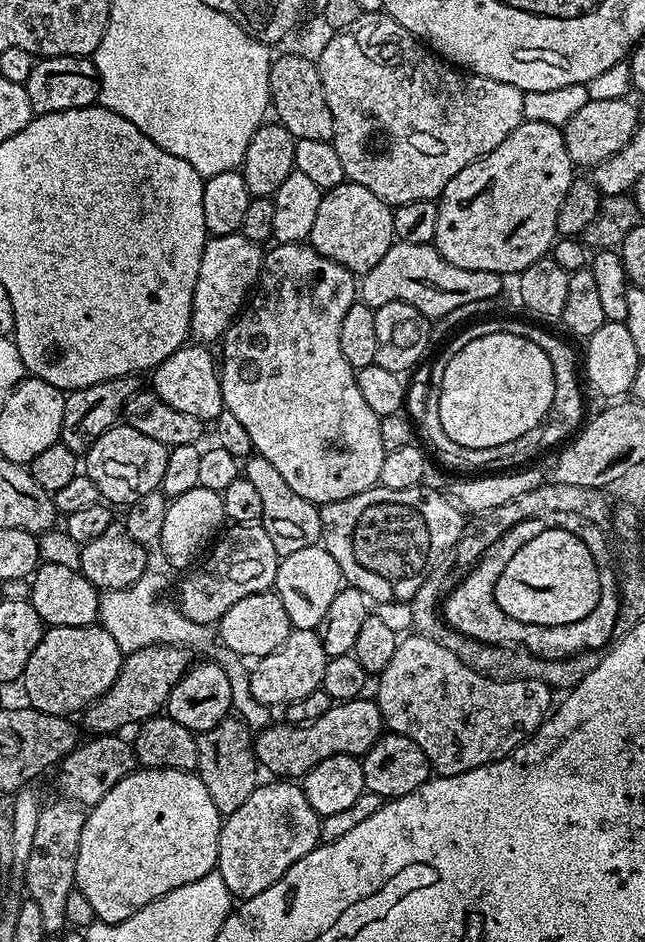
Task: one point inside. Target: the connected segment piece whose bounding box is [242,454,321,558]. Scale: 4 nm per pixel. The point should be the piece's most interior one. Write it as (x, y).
(293, 523)

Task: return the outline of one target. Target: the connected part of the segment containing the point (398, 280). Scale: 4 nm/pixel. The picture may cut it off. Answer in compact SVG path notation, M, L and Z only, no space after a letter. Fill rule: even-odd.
M393 243L386 254L382 254L382 262L374 266L374 270L363 273L358 284L359 299L366 306L374 310L386 306L386 302L401 300L410 306L414 306L429 318L445 316L450 314L450 310L458 310L458 306L466 306L466 302L478 302L479 300L495 301L494 298L503 290L504 284L501 273L490 270L462 270L462 266L454 266L442 258L440 251L432 244L402 244Z

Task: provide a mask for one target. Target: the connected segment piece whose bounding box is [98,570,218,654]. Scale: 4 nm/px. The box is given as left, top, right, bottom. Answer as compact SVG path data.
M149 570L142 574L142 578L138 578L138 582L134 582L122 590L100 592L98 623L101 628L106 630L106 634L110 634L110 638L114 638L114 642L118 642L121 652L127 654L134 650L142 650L146 646L154 646L155 644L179 644L189 650L217 647L217 633L209 625L190 622L190 618L186 618L186 614L182 614L179 607L173 606L173 603L171 606L168 601L160 597L167 584L168 580L162 573Z

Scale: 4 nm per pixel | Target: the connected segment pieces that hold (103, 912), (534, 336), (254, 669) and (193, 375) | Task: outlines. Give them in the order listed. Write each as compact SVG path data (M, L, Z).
M141 767L122 778L85 815L76 855L75 891L86 894L99 923L122 922L130 914L138 914L142 906L170 894L170 890L190 886L190 882L198 882L198 878L217 871L221 823L218 806L214 806L210 790L206 790L195 771Z
M488 318L483 322L473 322L461 327L459 331L447 341L447 343L449 342L447 351L449 353L457 352L458 350L462 350L462 346L466 346L466 342L474 342L474 338L482 338L486 334L494 334L495 332L513 332L522 338L526 338L530 342L534 342L534 346L541 348L550 358L550 366L554 370L554 397L556 397L556 404L550 402L552 424L547 424L548 432L544 432L544 447L546 450L552 450L557 446L563 445L565 441L575 436L585 423L584 392L580 389L580 380L582 384L582 368L578 363L577 349L575 352L575 350L567 344L569 341L565 339L563 335L560 335L561 337L555 336L554 333L547 332L547 330L544 329L547 327L541 326L536 322L529 322L527 319L524 320L492 321L492 318Z
M310 628L295 629L286 638L286 642L278 646L278 650L259 657L253 663L256 665L251 665L248 673L250 691L254 698L258 698L258 702L269 706L283 706L298 698L306 698L306 694L314 694L314 690L320 687L329 659L326 650L322 650L319 631Z
M192 342L174 354L170 354L170 358L166 358L166 362L159 364L151 373L150 388L158 394L158 398L162 398L162 402L174 406L174 410L194 414L194 418L205 422L215 422L224 408L224 399L222 398L218 360L217 357L215 360L208 351L207 347Z

